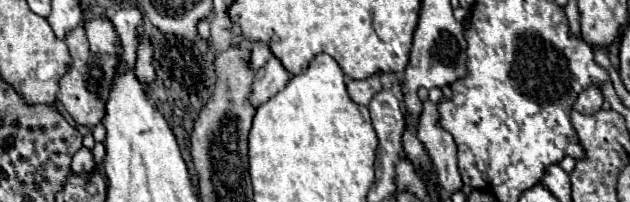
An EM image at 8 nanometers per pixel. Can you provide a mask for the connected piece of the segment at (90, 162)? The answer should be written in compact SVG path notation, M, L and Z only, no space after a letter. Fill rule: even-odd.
M82 146L72 158L72 172L92 172L94 166L94 154L90 148Z

